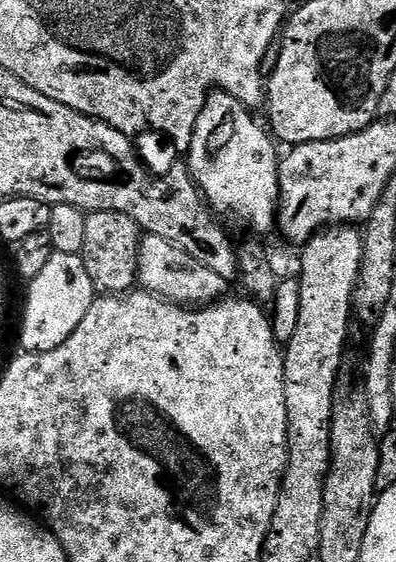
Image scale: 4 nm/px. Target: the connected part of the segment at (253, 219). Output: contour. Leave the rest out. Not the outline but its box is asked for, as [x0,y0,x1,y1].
[187,90,279,236]

